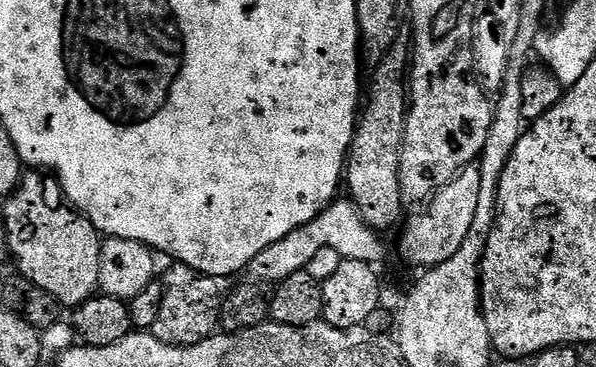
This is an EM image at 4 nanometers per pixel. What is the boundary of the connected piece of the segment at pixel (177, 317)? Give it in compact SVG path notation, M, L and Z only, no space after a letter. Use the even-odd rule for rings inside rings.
M179 262L171 266L173 268L162 276L162 310L158 310L158 322L154 322L150 331L153 336L167 344L191 346L202 342L220 328L222 292L220 296L220 288L216 285L219 283L213 277L203 276L198 270Z

